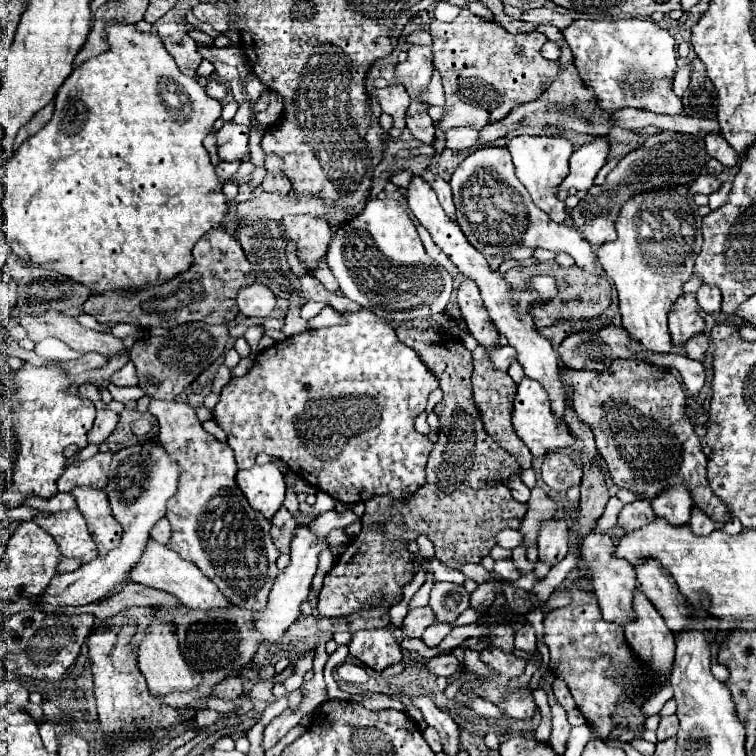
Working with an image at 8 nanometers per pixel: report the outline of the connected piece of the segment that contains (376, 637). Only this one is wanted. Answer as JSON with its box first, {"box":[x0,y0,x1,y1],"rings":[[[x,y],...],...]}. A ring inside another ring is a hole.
{"box":[349,626,403,672],"rings":[[[389,626],[353,632],[349,652],[355,658],[359,658],[363,664],[367,664],[379,672],[385,670],[387,666],[399,662],[403,656],[401,646],[395,640],[393,630]]]}

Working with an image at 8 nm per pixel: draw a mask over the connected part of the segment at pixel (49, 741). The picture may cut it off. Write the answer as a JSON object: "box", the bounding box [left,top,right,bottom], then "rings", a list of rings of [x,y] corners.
{"box":[39,722,57,750],"rings":[[[43,722],[39,726],[39,734],[47,750],[57,750],[57,730],[49,722]]]}

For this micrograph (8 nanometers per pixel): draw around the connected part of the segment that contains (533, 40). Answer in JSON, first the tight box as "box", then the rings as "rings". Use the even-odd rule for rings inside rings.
{"box":[429,10,559,132],"rings":[[[463,10],[453,22],[433,20],[429,32],[433,37],[435,68],[441,74],[446,97],[443,120],[435,122],[435,128],[443,132],[459,126],[481,130],[505,118],[513,106],[539,98],[541,78],[551,82],[559,68],[557,62],[549,62],[539,54],[547,40],[541,32],[509,34],[497,22],[477,18],[469,10]],[[517,48],[521,48],[521,54],[515,54]]]}

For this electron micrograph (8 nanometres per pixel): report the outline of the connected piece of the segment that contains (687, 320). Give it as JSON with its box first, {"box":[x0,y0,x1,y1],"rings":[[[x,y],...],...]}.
{"box":[669,294,705,344],"rings":[[[695,294],[679,296],[669,312],[669,332],[675,344],[687,342],[691,336],[703,332],[705,322],[699,314],[699,306],[695,302]]]}

